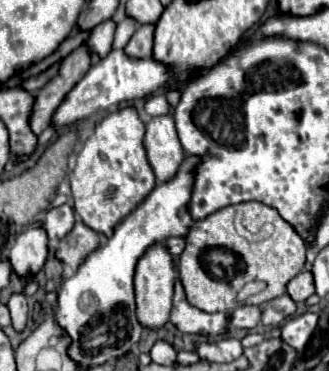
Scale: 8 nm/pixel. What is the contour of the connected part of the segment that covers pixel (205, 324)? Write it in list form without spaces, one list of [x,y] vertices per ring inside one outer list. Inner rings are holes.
[[[175,280],[175,296],[173,296],[173,310],[171,310],[171,322],[175,328],[183,334],[203,334],[203,336],[221,336],[227,332],[229,312],[209,314],[195,306],[191,306],[185,298],[181,280]]]

